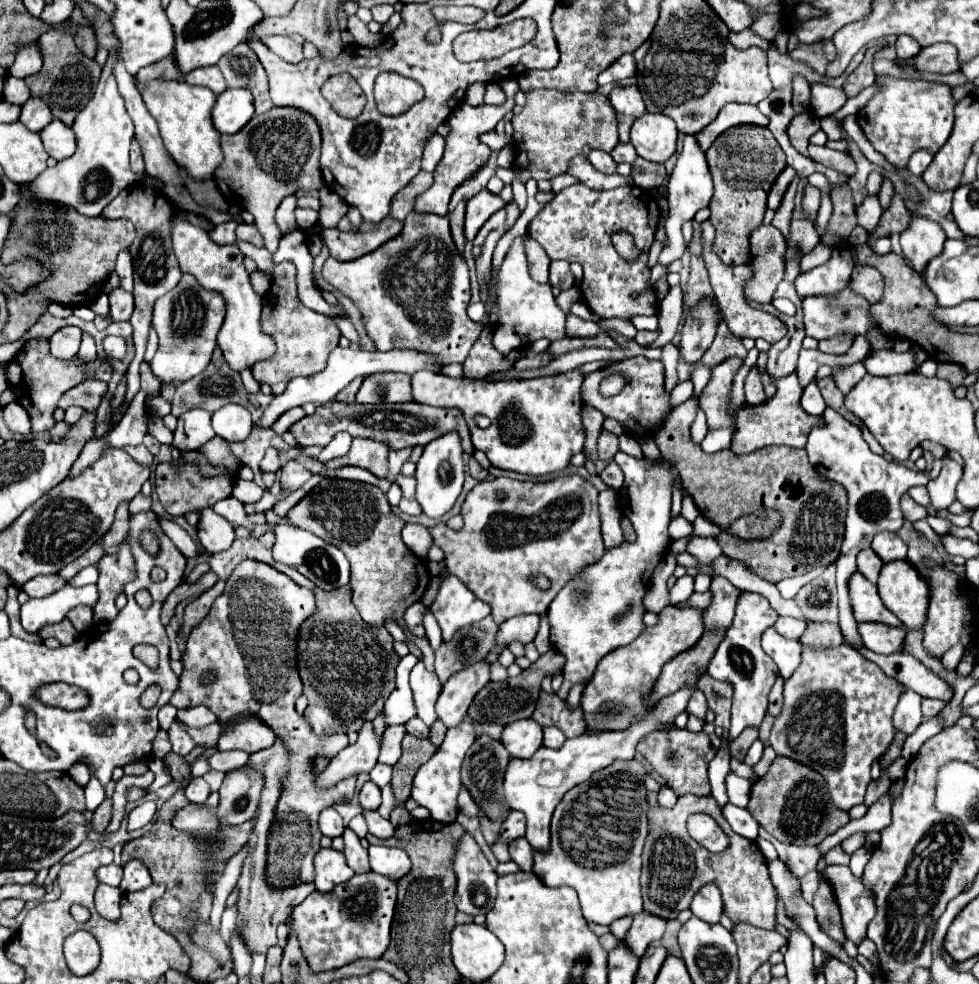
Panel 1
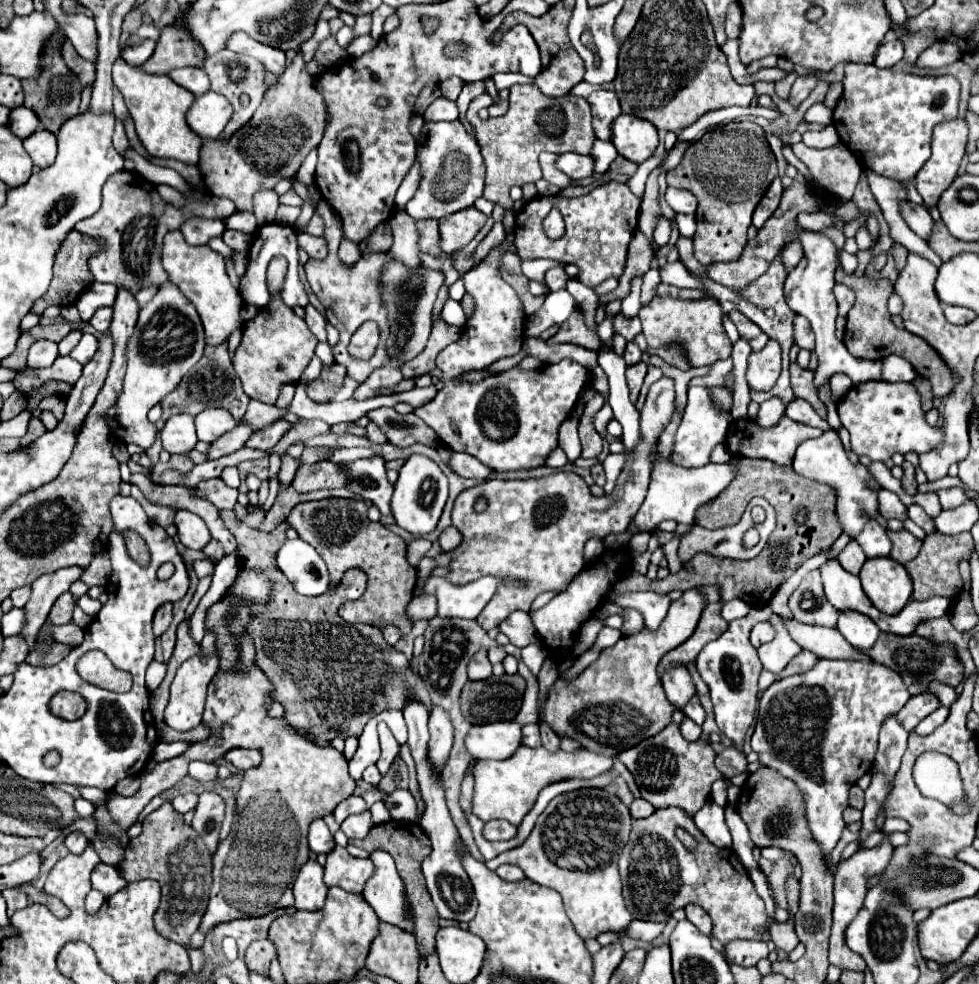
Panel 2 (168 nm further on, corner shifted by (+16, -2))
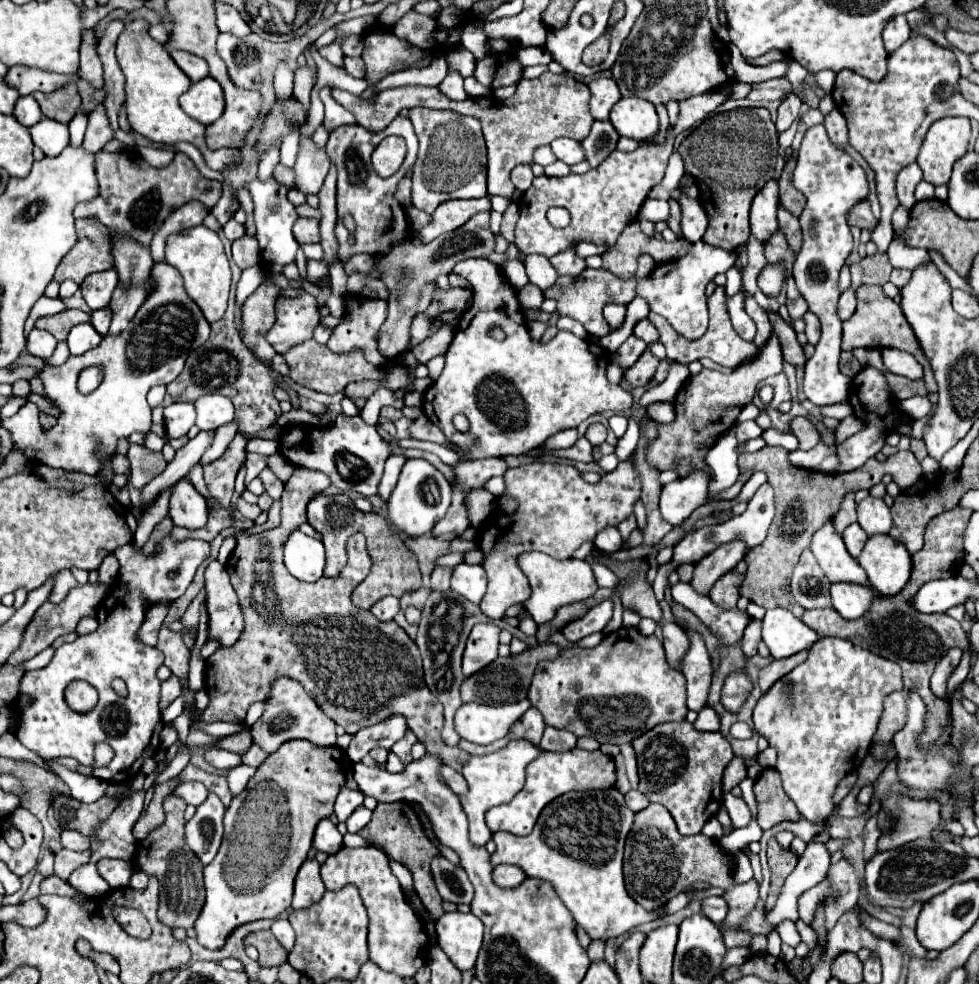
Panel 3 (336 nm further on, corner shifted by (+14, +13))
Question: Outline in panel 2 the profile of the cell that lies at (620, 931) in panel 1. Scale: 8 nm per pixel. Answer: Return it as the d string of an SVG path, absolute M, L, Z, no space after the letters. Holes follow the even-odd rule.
M632 921L632 925L626 931L626 937L642 939L642 941L652 941L656 939L664 929L664 923L644 923L644 921Z

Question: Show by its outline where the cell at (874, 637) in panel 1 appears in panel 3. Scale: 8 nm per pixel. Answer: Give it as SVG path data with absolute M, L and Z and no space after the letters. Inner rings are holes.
M852 582L832 584L830 594L832 594L832 606L848 620L862 616L870 608L874 596L874 592L868 586Z

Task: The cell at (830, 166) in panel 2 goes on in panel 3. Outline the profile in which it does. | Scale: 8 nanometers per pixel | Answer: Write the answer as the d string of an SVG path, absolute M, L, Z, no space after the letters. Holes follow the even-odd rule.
M834 108L828 116L826 116L826 130L830 140L838 146L844 148L844 144L848 142L848 128L846 128L846 118L842 116L842 112L838 108Z

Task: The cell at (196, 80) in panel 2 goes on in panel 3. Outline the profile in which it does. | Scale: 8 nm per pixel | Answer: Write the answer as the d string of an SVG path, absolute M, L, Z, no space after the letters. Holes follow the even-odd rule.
M176 50L170 56L174 58L174 62L184 70L184 74L192 82L198 82L198 80L202 80L202 78L208 76L208 64L206 64L204 58L194 56L194 54L188 54L188 52L182 52L182 50Z

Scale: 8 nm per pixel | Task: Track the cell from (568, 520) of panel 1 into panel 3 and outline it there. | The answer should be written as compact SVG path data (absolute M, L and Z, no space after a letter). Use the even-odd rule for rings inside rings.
M632 458L620 462L610 474L604 474L598 484L582 480L574 466L530 462L518 468L508 468L504 474L506 494L518 500L518 510L506 514L494 510L486 520L486 528L478 530L478 546L486 556L484 568L488 574L488 592L480 602L482 612L488 618L504 618L506 610L514 604L526 602L530 586L526 574L518 568L518 556L522 552L544 552L552 558L572 558L584 542L592 542L594 536L608 526L618 526L632 514L634 502L640 498L640 480L632 464Z

